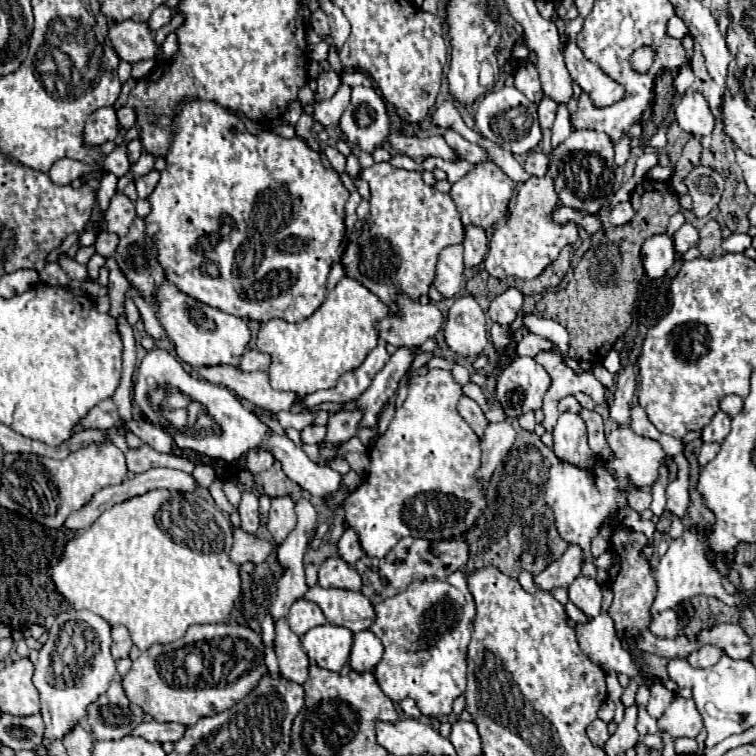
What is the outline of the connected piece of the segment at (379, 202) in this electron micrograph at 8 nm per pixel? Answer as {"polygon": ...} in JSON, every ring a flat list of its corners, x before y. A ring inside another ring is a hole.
{"polygon":[[381,162,363,170,363,178,371,186,371,212,361,232,347,244,341,264,349,278,363,284,379,296,391,312,399,314,395,298,405,294,411,300,419,300,421,294,427,294,435,278,439,252,445,246,461,242,465,230,451,198,427,186,419,172,399,170,389,162]]}

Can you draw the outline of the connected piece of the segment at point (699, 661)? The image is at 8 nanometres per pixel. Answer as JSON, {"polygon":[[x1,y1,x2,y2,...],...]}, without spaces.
{"polygon":[[705,646,705,650,693,652,687,662,689,662,693,668,709,668,709,666,713,666,721,656,723,656,721,650,717,650,715,646]]}

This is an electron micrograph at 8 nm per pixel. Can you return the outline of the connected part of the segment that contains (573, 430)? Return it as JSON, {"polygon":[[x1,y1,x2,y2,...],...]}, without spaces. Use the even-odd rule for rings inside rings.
{"polygon":[[569,412,561,414,553,430,553,438,555,438,553,450,559,460,575,466,589,466,589,462,593,462,595,454,587,444,585,422,579,414]]}

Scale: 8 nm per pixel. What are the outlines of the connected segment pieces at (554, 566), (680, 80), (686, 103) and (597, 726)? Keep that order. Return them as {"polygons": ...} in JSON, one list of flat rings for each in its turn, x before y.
{"polygons":[[[569,546,559,560,551,562,533,580,537,588,545,592,551,592,553,588,567,588,581,574,581,564,581,550,577,550,577,546]],[[687,64,687,66,683,66,681,70,679,70,679,74,677,74,677,78,675,78,675,90,679,92,679,94,683,94,691,84,693,84,693,70,691,70,691,66]],[[699,92,685,94,679,100,675,114,677,114,679,126,693,136,709,136,715,128,715,118,709,110,709,104]],[[597,718,597,720,587,728,587,734,589,734,589,738,591,738,593,744,603,746,603,744,607,742,607,738,609,738,609,734,607,734,607,722,603,722,603,720]]]}

